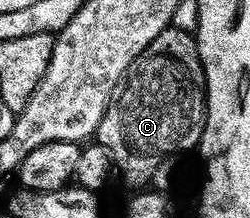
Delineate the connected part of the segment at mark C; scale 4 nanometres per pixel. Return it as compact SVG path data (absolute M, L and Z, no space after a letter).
M173 25L164 28L160 37L144 49L139 59L134 60L112 93L104 117L96 132L96 142L104 145L112 157L117 174L130 189L142 189L153 180L156 169L164 160L181 156L181 151L190 151L202 142L202 130L206 124L206 74L202 59L198 56L198 41L191 32L182 31Z

